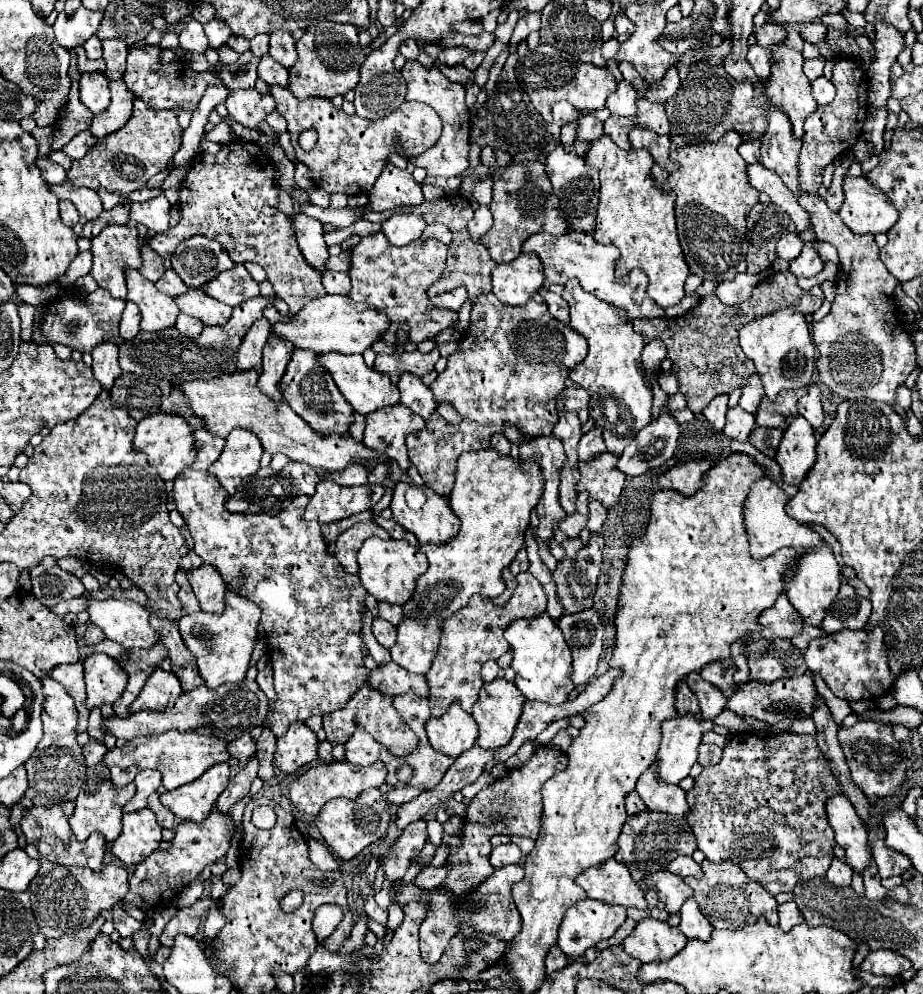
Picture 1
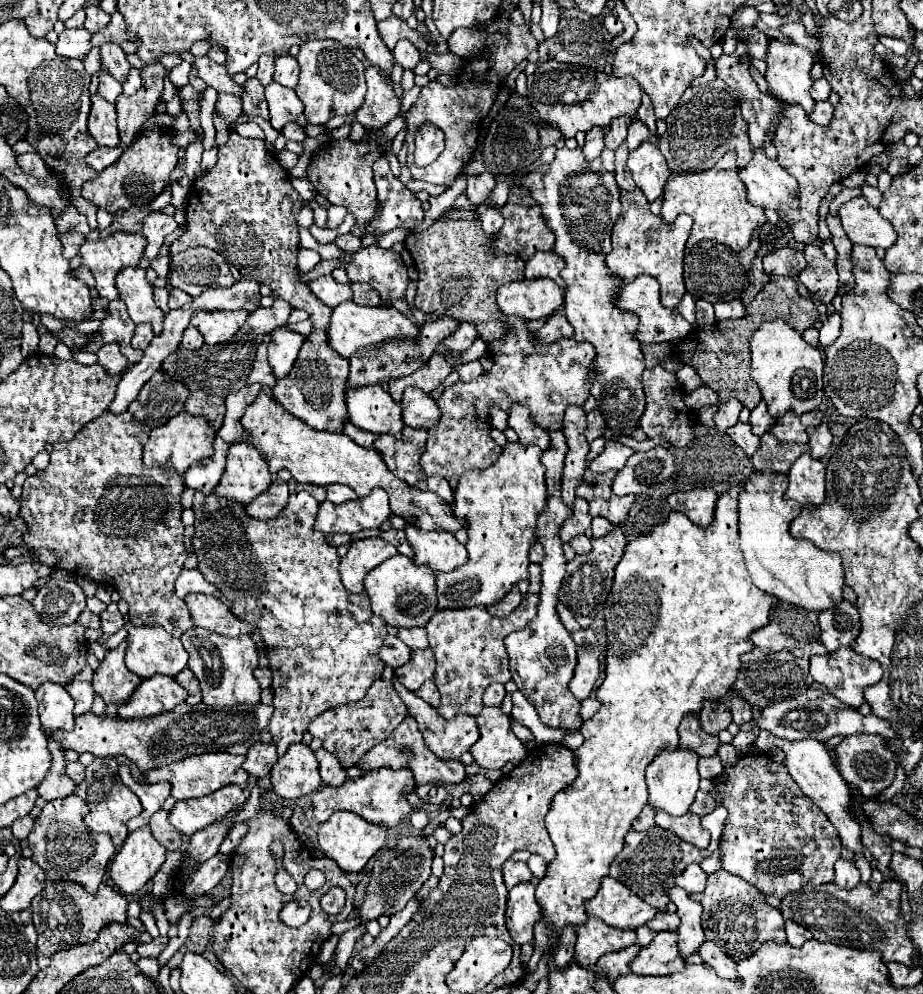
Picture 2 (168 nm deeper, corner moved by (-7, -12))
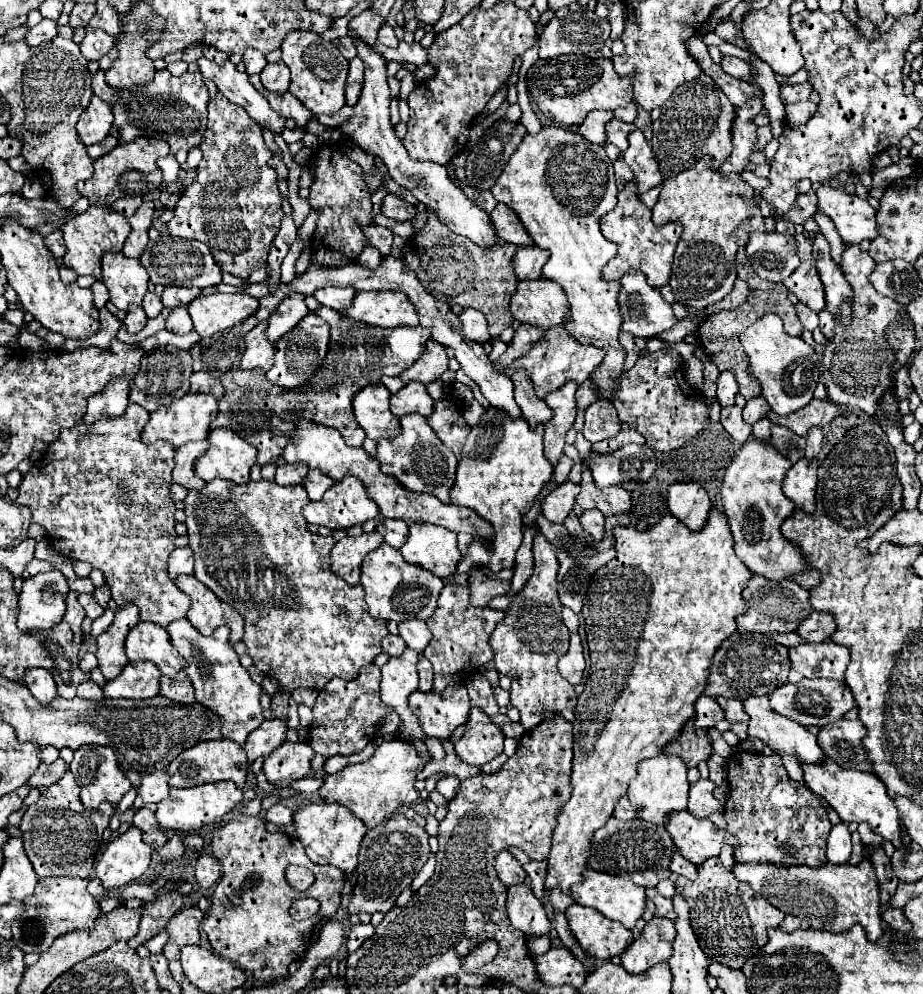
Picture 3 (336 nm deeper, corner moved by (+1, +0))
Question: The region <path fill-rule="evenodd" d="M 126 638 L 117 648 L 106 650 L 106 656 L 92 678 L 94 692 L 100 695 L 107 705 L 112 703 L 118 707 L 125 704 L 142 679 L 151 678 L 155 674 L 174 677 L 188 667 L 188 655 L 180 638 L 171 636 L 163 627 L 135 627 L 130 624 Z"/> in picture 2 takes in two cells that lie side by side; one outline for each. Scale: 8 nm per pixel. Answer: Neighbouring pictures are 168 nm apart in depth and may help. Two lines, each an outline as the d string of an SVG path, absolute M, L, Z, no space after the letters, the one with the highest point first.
M130 624L126 638L128 646L124 662L131 672L142 679L151 678L155 674L174 677L184 670L185 667L188 667L188 655L183 649L183 643L181 643L180 638L171 636L163 627L135 627Z
M128 641L115 649L107 649L92 678L93 690L104 702L118 706L125 704L142 682L142 678L131 672L124 662Z

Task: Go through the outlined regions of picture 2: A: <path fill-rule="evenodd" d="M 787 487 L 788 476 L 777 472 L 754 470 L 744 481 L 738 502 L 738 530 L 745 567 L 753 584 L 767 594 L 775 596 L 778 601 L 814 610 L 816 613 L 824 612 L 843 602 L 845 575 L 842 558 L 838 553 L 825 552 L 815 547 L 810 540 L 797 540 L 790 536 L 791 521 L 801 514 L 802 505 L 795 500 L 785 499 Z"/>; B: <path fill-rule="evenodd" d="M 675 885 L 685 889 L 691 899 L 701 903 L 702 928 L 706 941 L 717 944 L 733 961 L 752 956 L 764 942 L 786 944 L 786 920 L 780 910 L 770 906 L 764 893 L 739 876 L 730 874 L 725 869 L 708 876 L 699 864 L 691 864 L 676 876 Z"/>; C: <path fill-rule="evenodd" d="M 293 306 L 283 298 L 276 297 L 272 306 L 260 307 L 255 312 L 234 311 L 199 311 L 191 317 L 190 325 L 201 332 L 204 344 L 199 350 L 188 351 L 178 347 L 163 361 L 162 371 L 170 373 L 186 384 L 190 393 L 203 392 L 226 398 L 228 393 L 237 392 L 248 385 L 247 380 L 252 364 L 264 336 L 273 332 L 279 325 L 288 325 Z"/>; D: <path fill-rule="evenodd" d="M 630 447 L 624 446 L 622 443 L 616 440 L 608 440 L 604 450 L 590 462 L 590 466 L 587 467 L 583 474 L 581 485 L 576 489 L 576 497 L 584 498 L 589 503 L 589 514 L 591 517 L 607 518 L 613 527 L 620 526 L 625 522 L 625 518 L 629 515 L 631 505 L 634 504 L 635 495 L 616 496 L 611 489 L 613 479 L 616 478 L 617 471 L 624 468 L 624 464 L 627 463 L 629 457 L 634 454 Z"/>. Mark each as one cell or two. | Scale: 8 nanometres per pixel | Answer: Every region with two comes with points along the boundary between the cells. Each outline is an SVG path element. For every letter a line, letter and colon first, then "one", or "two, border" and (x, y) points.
A: one
B: two, border (708, 876), (702, 891), (688, 893)
C: two, border (251, 314), (226, 341), (216, 344), (204, 344)
D: two, border (587, 469), (596, 472), (609, 469), (616, 471)

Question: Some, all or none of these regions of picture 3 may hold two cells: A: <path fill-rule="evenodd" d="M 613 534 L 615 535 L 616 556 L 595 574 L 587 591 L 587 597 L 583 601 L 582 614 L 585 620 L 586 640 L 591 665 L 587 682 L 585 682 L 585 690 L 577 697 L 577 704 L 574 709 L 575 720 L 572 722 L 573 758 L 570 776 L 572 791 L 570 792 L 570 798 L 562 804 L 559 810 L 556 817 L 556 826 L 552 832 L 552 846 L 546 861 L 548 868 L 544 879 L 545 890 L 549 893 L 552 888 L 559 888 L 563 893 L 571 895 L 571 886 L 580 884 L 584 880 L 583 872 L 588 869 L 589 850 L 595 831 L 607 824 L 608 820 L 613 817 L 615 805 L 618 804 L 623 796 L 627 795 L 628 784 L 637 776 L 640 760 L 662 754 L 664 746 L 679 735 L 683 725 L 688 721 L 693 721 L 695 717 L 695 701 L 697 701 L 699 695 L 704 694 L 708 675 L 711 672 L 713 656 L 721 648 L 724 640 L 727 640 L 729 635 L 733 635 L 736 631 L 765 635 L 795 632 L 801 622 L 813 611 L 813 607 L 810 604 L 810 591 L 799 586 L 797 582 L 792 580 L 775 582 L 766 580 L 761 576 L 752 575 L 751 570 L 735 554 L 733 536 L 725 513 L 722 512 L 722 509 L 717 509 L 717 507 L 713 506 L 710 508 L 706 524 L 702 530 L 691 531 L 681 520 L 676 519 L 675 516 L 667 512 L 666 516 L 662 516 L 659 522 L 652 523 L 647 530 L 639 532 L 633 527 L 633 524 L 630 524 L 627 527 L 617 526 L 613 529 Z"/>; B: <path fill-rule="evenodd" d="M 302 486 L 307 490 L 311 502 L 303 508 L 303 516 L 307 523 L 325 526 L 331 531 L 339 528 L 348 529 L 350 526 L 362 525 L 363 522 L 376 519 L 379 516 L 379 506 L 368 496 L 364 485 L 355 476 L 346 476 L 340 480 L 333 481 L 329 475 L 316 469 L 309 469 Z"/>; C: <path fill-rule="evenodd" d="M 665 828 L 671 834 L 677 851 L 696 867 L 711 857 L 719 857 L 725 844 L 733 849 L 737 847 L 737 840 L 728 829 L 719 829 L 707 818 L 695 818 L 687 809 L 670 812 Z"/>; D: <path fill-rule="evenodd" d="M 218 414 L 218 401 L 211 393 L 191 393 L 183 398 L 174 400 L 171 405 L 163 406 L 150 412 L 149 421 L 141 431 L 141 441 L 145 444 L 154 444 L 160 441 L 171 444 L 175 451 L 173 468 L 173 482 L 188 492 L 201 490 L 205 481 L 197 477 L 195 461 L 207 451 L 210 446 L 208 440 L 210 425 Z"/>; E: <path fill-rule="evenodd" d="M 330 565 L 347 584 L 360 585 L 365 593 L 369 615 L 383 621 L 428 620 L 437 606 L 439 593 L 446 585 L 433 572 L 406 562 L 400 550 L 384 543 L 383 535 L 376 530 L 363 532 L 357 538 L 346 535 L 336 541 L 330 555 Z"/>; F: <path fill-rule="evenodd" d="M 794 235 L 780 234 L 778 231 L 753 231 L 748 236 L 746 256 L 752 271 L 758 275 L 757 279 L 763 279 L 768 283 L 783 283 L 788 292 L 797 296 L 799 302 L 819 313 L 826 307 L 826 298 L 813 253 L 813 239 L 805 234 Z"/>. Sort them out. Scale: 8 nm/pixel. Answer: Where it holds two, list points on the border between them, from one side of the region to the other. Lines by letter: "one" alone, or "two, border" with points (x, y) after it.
A: two, border (752, 575), (748, 584), (741, 592), (747, 609), (735, 619), (736, 630)
B: two, border (335, 483), (322, 496), (311, 501)
C: one
D: two, border (207, 439), (189, 440), (176, 449)
E: two, border (383, 543), (373, 549), (362, 560), (359, 575), (360, 584)
F: two, border (794, 236), (796, 253), (800, 262), (782, 282)

